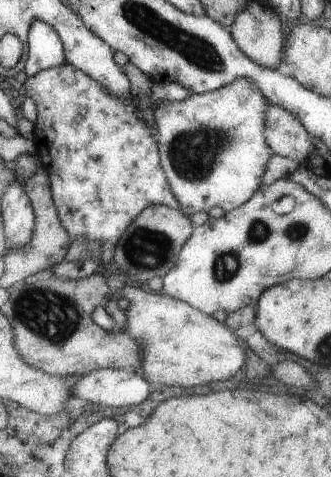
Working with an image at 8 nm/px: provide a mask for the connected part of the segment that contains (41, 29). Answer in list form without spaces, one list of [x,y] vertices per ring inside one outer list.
[[[34,21],[27,34],[26,60],[23,71],[27,74],[53,67],[65,62],[62,41],[42,21]]]

